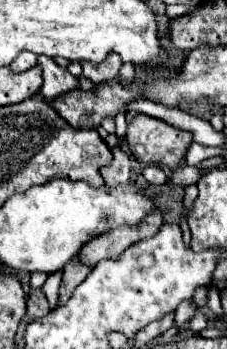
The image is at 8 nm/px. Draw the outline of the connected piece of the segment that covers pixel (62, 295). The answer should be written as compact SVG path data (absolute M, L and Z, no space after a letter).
M73 258L65 268L63 268L63 282L59 288L59 302L57 306L67 304L67 300L71 298L73 290L87 278L91 270L87 266L79 266L79 258Z

